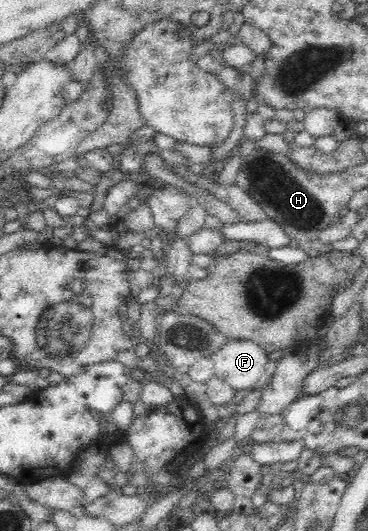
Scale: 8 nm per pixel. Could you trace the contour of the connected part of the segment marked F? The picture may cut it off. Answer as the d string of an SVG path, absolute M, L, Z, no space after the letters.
M228 340L211 356L215 377L241 394L264 383L267 352L252 340Z

